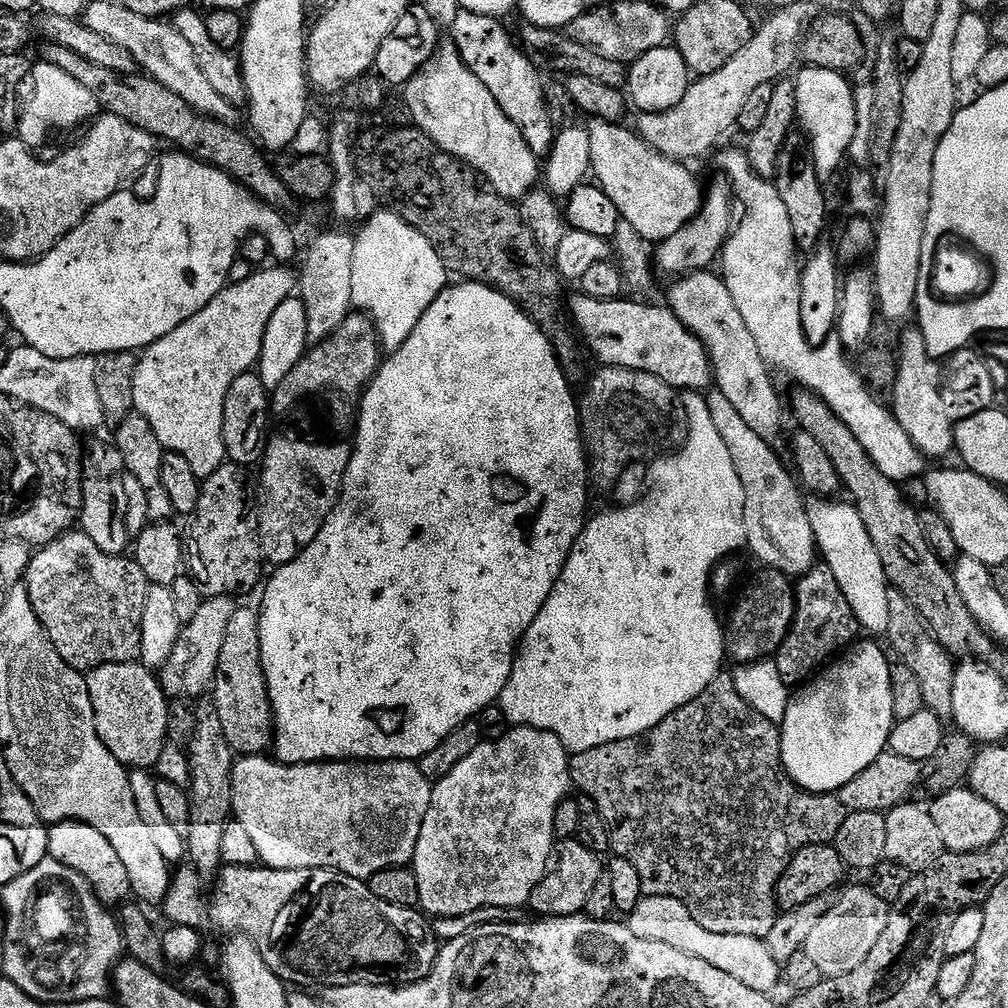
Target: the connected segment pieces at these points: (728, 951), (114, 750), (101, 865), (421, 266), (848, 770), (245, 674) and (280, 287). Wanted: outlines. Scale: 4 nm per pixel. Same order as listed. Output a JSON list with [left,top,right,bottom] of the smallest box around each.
[[626,896,781,994],[87,662,169,770],[48,820,132,906],[353,210,450,353],[779,640,897,793],[210,607,274,757],[134,266,297,478]]

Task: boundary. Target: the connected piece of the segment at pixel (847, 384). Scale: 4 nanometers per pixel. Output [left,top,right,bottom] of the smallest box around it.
[716,148,926,484]

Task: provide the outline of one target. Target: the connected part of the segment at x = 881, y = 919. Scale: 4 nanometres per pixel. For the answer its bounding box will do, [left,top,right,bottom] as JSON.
[802,886,889,978]

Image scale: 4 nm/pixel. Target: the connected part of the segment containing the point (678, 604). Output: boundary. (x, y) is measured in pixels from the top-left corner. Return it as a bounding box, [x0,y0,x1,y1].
[498,391,745,754]

